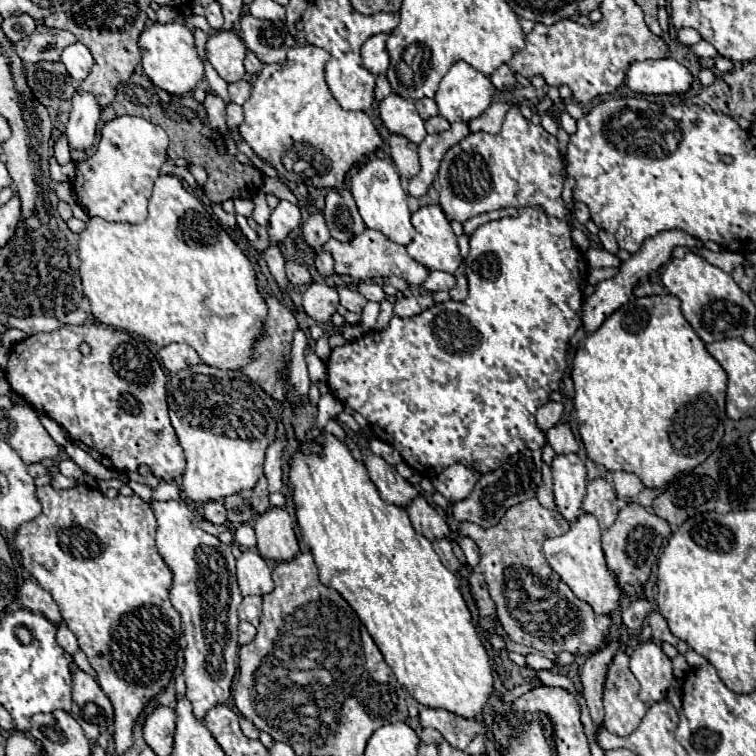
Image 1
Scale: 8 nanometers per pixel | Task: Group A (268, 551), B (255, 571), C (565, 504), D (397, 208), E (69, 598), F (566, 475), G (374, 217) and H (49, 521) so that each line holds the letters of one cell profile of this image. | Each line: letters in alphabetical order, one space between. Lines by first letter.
A
B
C F
D G
E H

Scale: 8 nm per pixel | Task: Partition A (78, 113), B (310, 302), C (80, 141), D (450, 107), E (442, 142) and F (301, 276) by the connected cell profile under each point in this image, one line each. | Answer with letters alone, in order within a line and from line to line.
A C
B
D
E
F

